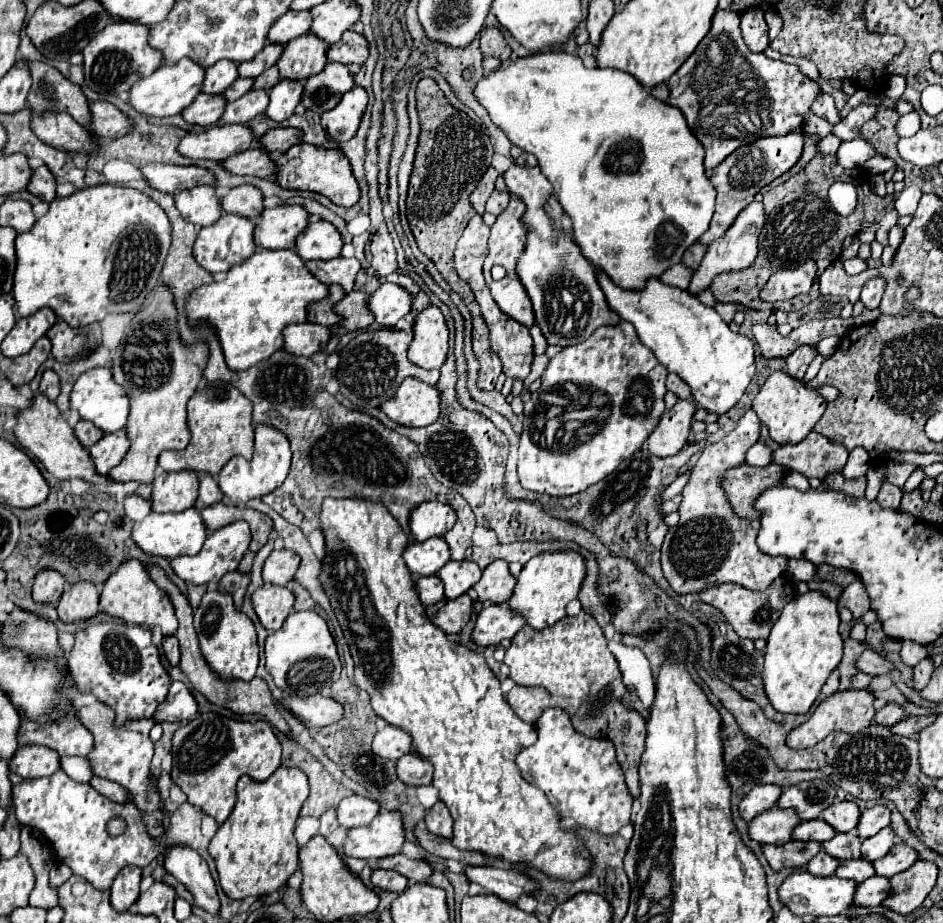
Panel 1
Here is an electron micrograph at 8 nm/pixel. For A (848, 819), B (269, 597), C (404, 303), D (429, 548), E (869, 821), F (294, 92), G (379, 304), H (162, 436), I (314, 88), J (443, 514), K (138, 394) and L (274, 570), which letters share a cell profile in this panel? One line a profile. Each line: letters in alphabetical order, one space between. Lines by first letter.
A
B
C G
D
E
F
H K
I
J
L

